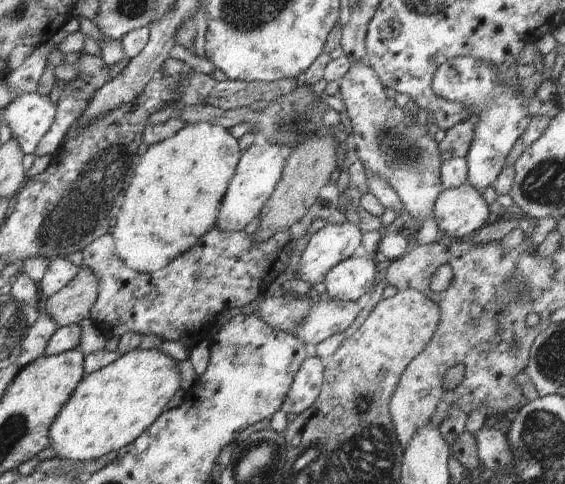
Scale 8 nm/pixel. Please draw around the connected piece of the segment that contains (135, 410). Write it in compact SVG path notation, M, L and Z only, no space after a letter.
M135 349L125 354L119 355L111 364L85 375L79 382L78 387L75 388L71 398L63 405L63 408L59 411L56 419L53 421L51 428L49 428L50 446L53 450L57 451L57 457L74 461L88 461L99 458L107 453L118 451L120 448L126 447L128 444L135 442L136 438L139 438L157 420L157 417L172 404L176 403L182 396L181 393L181 377L180 370L177 366L178 361L163 353L159 349Z

